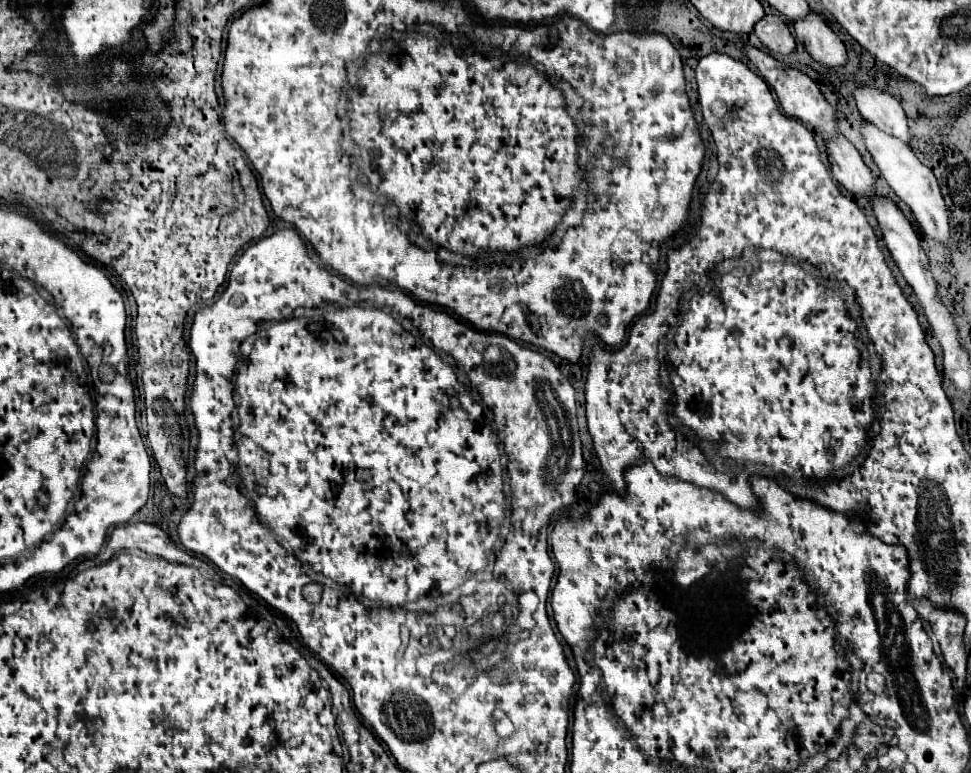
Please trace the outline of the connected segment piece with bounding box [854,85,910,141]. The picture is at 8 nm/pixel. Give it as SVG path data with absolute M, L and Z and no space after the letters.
M862 85L854 89L854 101L866 121L874 123L884 133L896 135L902 141L910 139L904 109L894 95L874 89L870 85Z

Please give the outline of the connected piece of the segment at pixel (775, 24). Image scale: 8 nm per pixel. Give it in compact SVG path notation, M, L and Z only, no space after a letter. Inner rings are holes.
M764 15L762 21L754 25L754 33L776 57L786 57L796 47L796 41L788 29L788 23L780 15Z

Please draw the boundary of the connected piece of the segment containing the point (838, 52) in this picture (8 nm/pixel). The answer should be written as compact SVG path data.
M810 11L810 17L802 17L802 21L794 21L794 31L800 43L816 61L830 67L844 65L846 47L820 15Z

